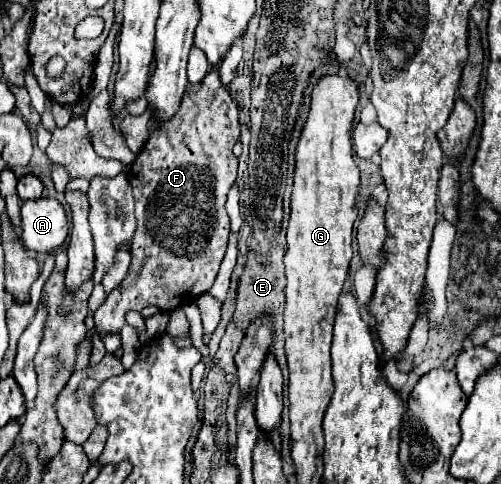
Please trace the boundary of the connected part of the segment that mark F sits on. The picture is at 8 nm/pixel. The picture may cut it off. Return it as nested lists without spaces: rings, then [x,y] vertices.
[[[209,70],[197,92],[185,92],[179,114],[175,114],[171,126],[167,126],[163,134],[149,138],[135,158],[129,172],[137,216],[137,232],[131,248],[131,270],[127,272],[119,288],[113,290],[107,300],[95,310],[97,336],[121,332],[127,310],[157,306],[161,312],[173,312],[185,304],[195,302],[213,286],[229,238],[229,216],[225,210],[225,200],[237,178],[237,158],[233,154],[233,146],[239,140],[237,114],[237,104],[231,98],[229,90],[221,84],[219,70]]]

